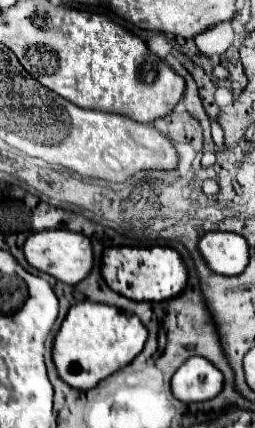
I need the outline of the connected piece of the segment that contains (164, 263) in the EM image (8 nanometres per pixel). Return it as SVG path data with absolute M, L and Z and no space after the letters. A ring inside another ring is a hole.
M168 246L106 248L104 258L102 258L102 276L114 292L132 300L146 300L146 302L170 300L182 294L188 284L188 268L182 256L174 248L168 248Z

